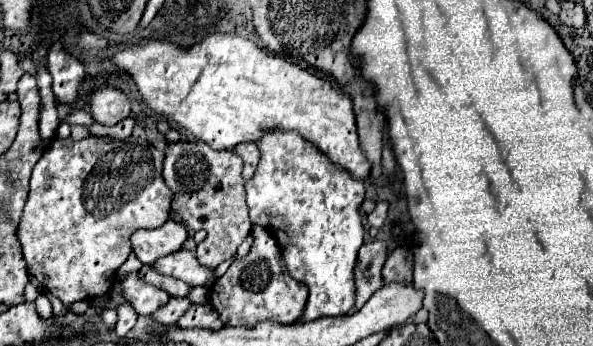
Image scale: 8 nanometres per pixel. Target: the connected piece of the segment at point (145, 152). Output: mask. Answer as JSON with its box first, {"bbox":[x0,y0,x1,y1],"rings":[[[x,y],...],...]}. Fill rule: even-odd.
{"bbox":[19,135,171,303],"rings":[[[93,135],[81,141],[53,137],[33,169],[29,199],[19,221],[19,241],[29,273],[63,303],[109,293],[115,271],[131,253],[131,235],[139,229],[161,227],[171,217],[171,189],[167,189],[161,175],[163,157],[165,151],[133,137],[123,141]]]}

